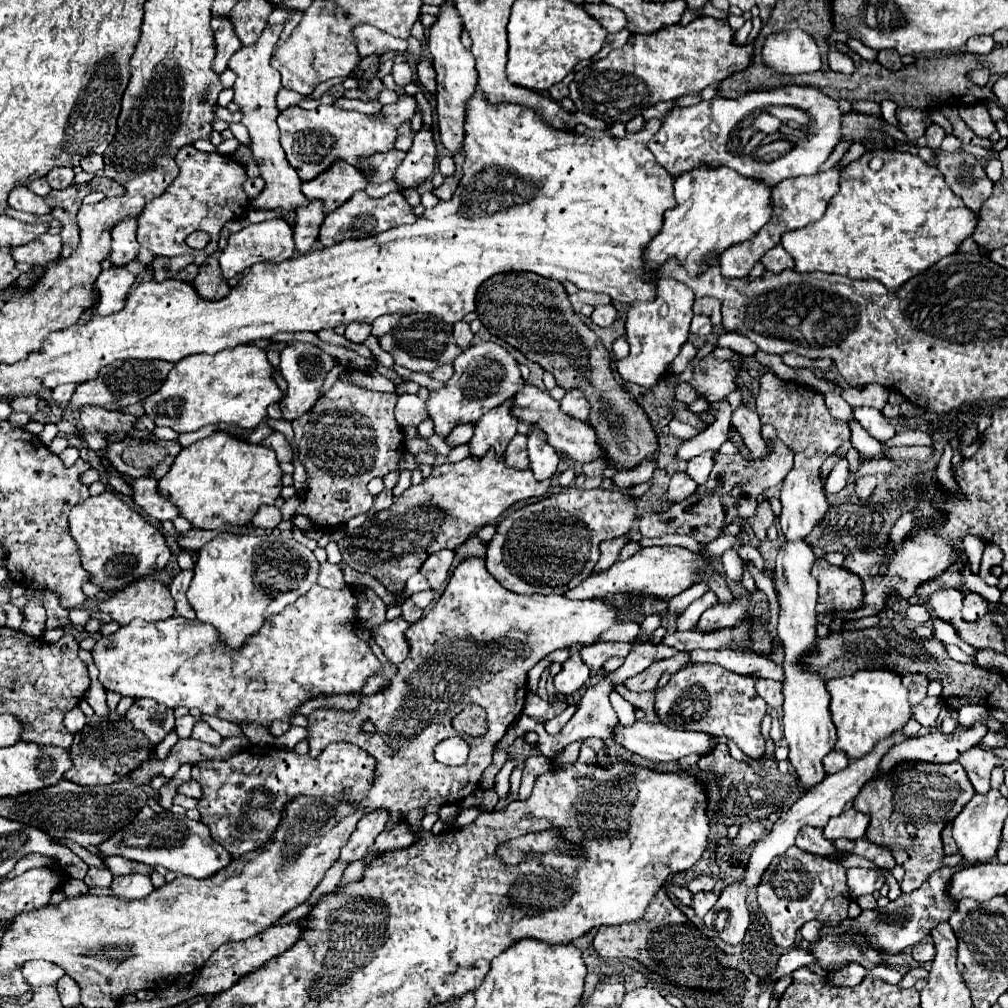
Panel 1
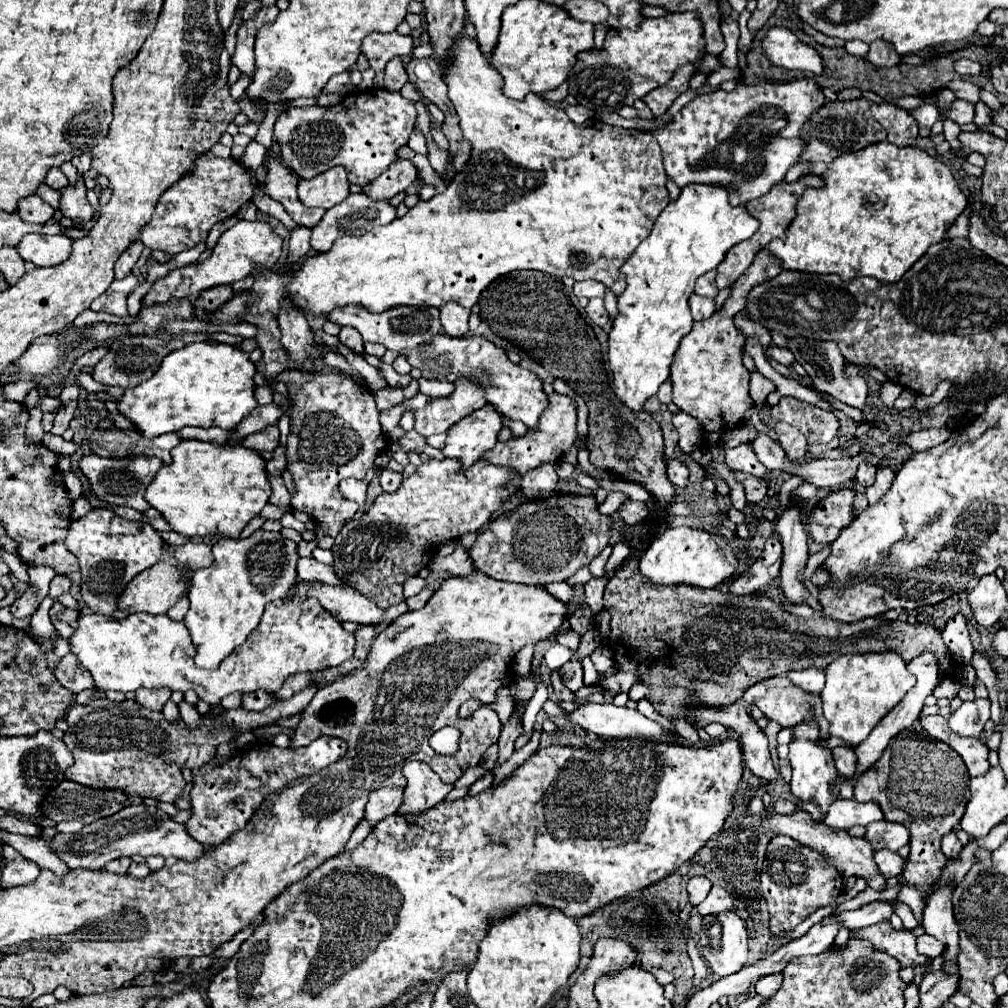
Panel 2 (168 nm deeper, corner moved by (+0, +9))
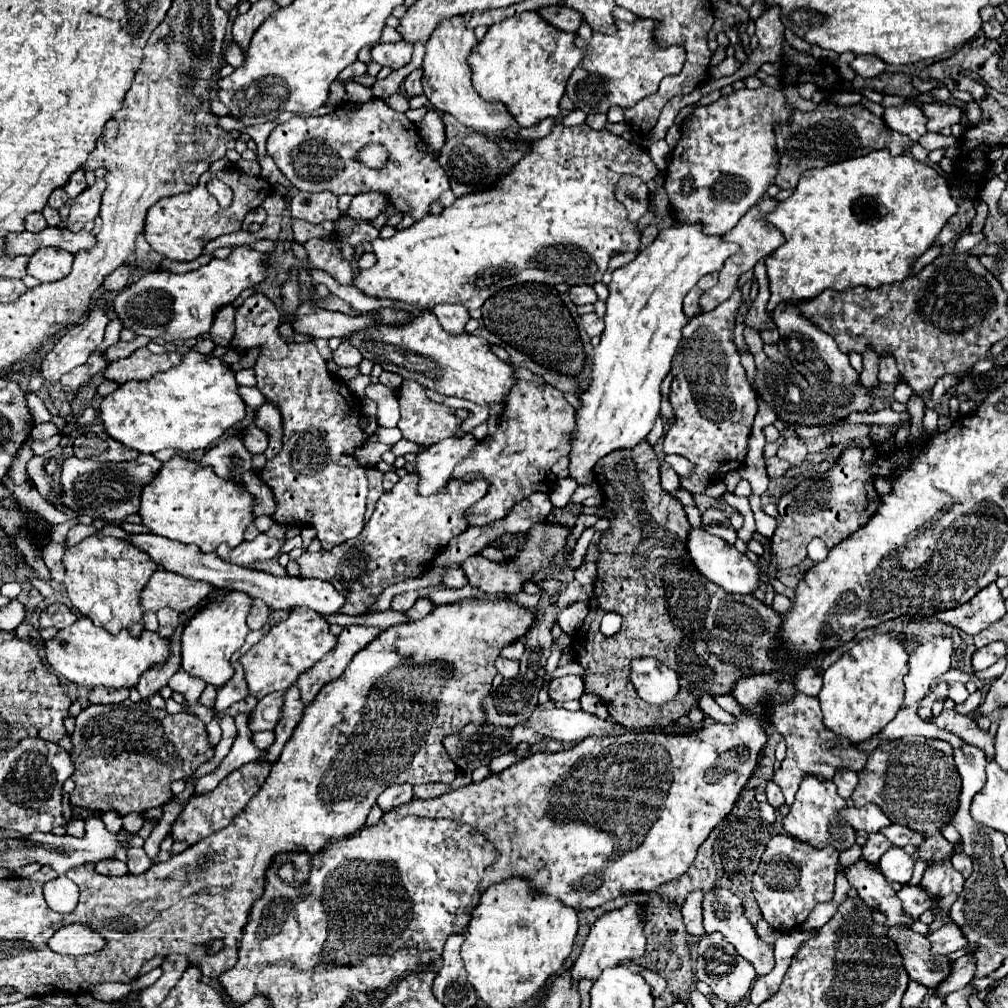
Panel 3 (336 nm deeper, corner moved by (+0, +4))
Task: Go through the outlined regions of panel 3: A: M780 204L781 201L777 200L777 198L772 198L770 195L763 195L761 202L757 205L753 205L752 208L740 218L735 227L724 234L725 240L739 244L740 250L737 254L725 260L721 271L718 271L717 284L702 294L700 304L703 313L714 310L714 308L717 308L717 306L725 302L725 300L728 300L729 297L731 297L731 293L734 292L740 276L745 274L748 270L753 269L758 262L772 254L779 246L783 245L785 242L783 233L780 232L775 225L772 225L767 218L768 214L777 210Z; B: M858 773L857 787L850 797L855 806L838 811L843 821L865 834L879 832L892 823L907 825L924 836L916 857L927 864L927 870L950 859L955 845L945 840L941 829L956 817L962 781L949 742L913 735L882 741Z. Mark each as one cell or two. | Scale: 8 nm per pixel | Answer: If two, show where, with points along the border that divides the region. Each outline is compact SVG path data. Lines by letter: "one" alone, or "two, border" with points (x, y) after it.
A: one
B: two, border (855, 806), (858, 807), (869, 802), (874, 803), (892, 822)

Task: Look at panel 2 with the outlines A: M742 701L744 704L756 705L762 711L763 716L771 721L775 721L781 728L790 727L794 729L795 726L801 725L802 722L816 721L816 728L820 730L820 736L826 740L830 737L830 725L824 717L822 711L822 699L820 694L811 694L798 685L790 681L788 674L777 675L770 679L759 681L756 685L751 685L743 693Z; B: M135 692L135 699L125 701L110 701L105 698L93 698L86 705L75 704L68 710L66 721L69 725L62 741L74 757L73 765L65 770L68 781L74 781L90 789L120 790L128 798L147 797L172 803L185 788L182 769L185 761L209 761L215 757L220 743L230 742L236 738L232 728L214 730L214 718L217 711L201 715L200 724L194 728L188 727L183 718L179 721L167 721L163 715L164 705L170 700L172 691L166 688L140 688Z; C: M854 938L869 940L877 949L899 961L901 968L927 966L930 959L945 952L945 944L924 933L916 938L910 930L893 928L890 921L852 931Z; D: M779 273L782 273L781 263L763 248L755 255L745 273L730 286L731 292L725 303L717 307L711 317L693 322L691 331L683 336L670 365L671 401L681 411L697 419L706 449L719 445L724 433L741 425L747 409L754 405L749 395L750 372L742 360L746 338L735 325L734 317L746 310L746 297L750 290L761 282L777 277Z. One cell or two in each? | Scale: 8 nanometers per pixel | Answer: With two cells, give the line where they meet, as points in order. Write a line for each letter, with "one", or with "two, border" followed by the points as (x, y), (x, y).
A: one
B: two, border (134, 700), (147, 708), (161, 712)
C: two, border (916, 938), (916, 949), (930, 958)
D: one

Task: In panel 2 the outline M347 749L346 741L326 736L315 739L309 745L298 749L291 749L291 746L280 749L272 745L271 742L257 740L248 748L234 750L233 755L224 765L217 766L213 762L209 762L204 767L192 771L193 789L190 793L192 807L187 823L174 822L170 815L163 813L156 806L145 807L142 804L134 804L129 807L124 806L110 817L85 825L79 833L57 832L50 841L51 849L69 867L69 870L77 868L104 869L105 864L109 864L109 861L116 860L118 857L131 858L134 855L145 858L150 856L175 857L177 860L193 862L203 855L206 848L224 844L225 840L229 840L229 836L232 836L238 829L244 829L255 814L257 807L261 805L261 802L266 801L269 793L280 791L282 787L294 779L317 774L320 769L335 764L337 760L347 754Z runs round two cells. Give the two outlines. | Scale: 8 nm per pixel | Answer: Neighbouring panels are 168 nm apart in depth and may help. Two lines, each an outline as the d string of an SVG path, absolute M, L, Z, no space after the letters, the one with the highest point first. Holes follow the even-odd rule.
M326 736L315 739L309 745L298 749L291 749L291 746L280 749L272 745L271 742L257 740L255 744L248 746L248 748L234 750L233 755L224 765L217 766L213 762L209 762L204 767L194 769L192 771L193 789L190 793L192 799L190 819L187 820L187 823L184 823L187 833L206 848L224 844L225 840L229 840L229 836L248 825L257 807L261 805L261 802L266 801L269 793L280 791L282 787L285 787L294 779L317 774L320 769L335 764L337 760L347 754L347 749L346 741Z
M142 804L124 806L120 811L85 825L79 833L55 834L50 841L53 852L71 869L104 869L109 861L118 857L163 856L177 860L193 862L203 855L206 847L200 845L187 833L184 824L174 822L170 815L163 813L156 806L145 807Z

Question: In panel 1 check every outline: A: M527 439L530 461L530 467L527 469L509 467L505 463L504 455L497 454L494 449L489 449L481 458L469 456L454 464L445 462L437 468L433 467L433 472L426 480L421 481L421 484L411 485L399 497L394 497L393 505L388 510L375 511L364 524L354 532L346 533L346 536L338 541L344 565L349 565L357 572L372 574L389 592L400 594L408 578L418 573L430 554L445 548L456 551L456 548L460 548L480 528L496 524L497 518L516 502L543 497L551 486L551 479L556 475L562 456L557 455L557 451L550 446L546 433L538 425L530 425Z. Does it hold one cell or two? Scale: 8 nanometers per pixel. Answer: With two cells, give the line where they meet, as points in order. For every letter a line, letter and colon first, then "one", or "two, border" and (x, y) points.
A: two, border (530, 467), (537, 479), (551, 478)

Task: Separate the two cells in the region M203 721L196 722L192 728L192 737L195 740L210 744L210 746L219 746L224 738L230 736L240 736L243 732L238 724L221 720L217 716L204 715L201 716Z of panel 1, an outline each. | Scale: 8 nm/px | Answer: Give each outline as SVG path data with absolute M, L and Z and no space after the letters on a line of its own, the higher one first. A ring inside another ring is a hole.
M204 715L201 716L203 721L207 722L216 732L219 732L224 738L230 738L230 736L240 736L243 732L238 724L229 722L227 720L221 720L217 716Z
M205 721L195 723L195 726L192 728L192 737L195 740L210 744L210 746L219 746L224 740L224 737Z

